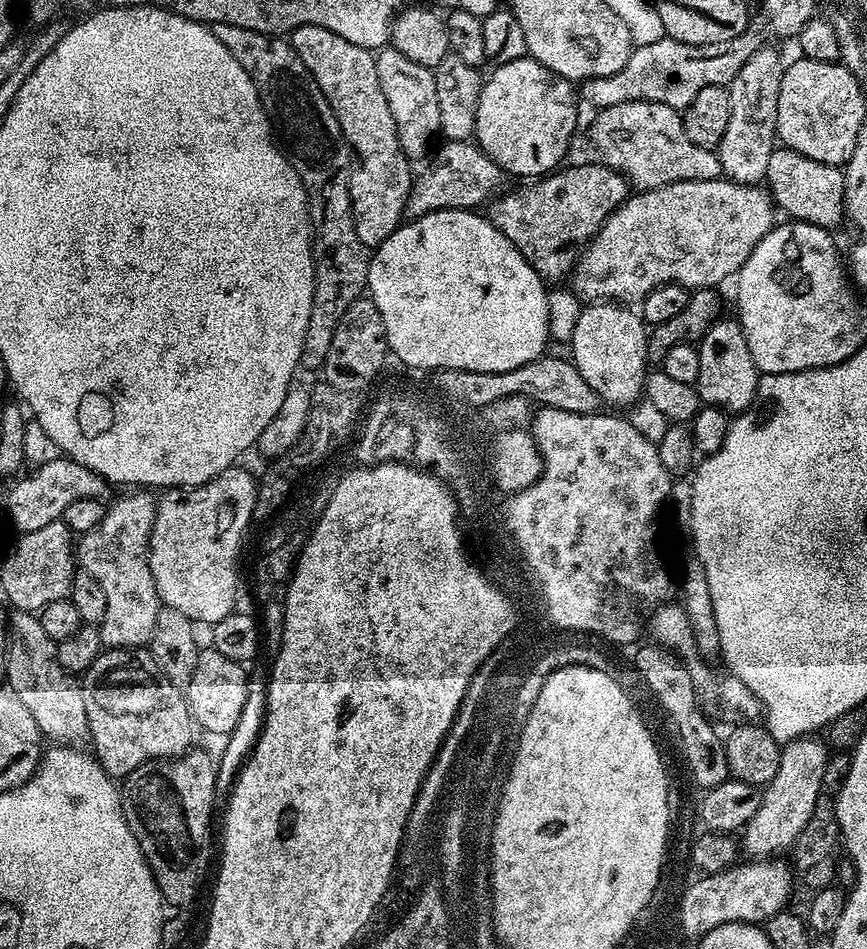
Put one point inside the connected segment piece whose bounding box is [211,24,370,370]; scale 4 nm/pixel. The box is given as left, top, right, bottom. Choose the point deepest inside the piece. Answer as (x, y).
(308, 134)

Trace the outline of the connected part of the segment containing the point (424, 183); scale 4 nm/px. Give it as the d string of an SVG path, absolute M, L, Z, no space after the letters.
M444 140L441 145L436 153L431 153L432 161L413 175L410 194L406 198L406 204L414 204L422 210L422 216L444 208L479 209L480 203L491 201L505 187L504 169L498 167L479 144L472 140Z

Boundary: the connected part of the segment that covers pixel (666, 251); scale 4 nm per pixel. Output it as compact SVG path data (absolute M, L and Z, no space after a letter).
M727 178L719 180L683 180L682 182L667 184L661 188L637 191L635 194L629 195L620 207L609 214L606 223L596 231L595 236L587 244L583 245L582 251L577 255L576 266L572 269L570 277L571 291L588 302L623 302L625 305L632 306L635 305L635 300L636 303L642 302L646 298L646 294L650 294L650 290L654 290L663 284L682 284L689 290L716 288L727 276L732 278L739 273L740 268L746 262L746 258L750 258L754 246L758 246L758 242L762 242L765 234L773 228L772 212L774 213L774 201L763 187L754 184L735 184L733 180Z

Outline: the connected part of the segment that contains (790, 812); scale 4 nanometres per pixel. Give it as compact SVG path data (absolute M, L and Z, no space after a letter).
M812 734L798 736L781 747L778 774L763 789L758 814L750 818L748 825L742 830L742 848L752 858L772 858L783 850L791 849L798 834L802 834L802 826L814 811L814 802L822 794L824 788L824 771L830 755L830 749L823 739L815 740Z

